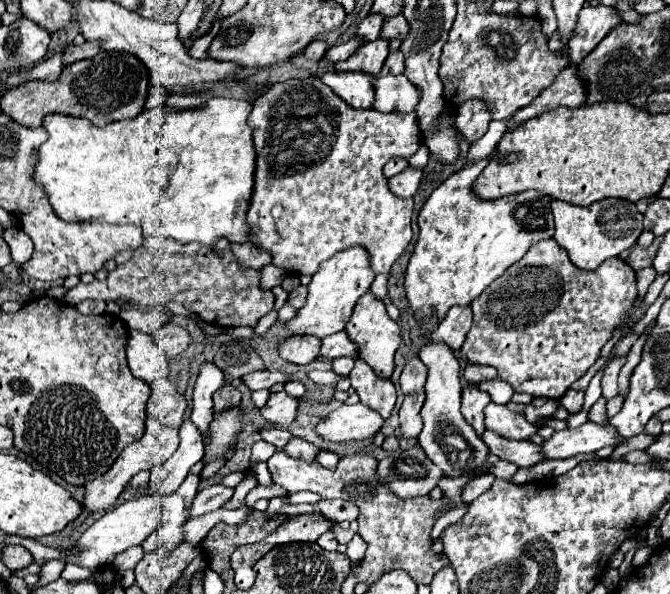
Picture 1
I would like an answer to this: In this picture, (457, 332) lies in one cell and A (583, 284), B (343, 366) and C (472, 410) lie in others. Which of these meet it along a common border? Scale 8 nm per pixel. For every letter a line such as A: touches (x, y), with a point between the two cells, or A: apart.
A: touches (469, 328)
B: apart
C: apart

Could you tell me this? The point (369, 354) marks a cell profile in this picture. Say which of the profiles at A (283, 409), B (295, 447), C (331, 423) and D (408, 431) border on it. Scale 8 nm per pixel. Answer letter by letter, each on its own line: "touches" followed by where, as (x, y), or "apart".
A: apart
B: apart
C: apart
D: apart

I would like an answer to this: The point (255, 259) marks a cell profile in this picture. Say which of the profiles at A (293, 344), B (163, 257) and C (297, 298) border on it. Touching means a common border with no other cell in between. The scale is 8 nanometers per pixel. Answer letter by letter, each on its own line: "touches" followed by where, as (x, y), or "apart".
A: apart
B: touches (239, 261)
C: apart

